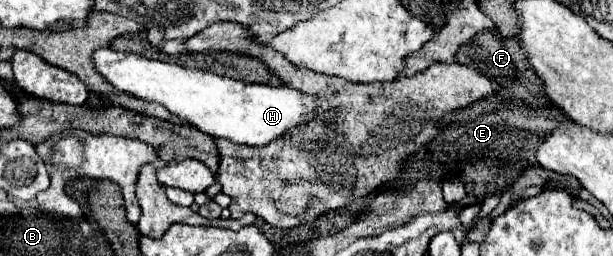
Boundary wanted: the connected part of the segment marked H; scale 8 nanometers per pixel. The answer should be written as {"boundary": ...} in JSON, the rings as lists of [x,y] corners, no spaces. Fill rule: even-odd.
{"boundary":[[[111,48],[95,50],[91,60],[95,70],[115,90],[139,100],[157,102],[199,132],[213,138],[227,138],[243,146],[267,146],[291,130],[305,126],[311,120],[309,114],[317,110],[317,98],[313,94],[287,86],[273,88],[263,84],[245,84],[213,72],[181,68],[179,64],[147,60],[143,56],[115,52]]]}

